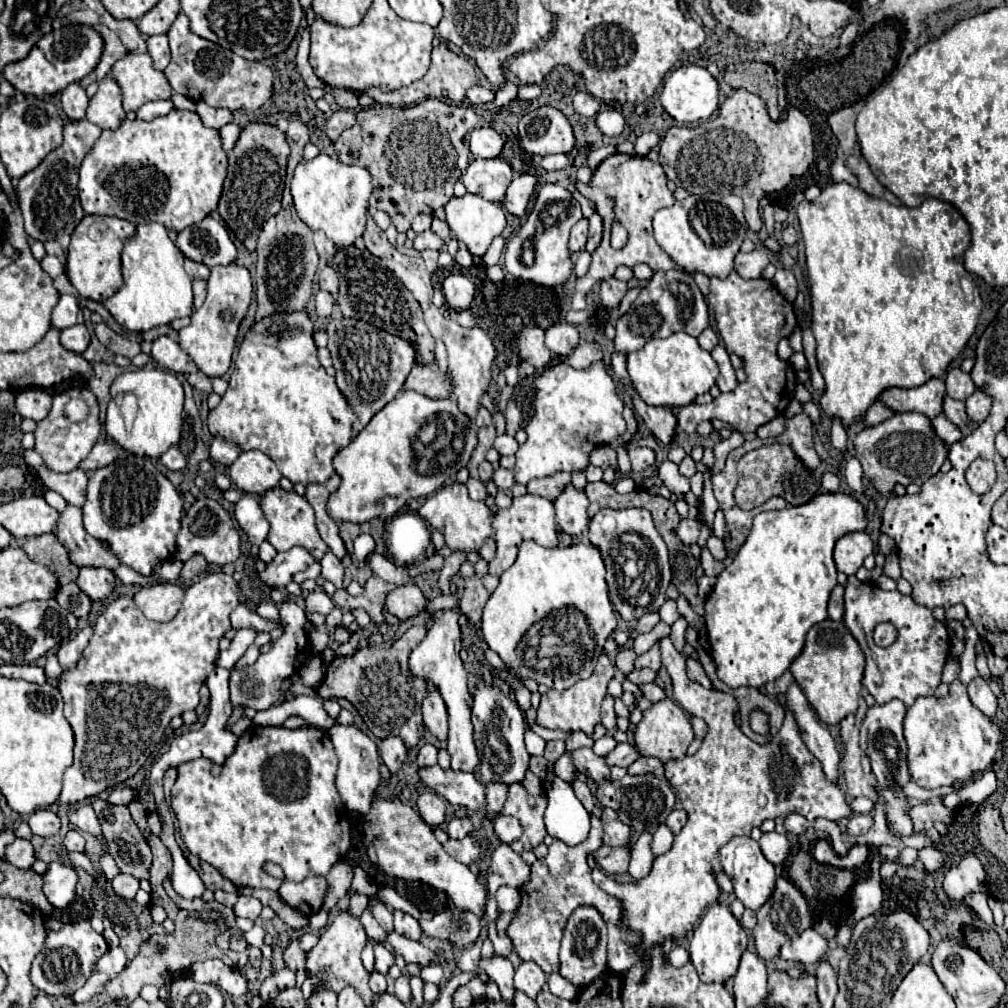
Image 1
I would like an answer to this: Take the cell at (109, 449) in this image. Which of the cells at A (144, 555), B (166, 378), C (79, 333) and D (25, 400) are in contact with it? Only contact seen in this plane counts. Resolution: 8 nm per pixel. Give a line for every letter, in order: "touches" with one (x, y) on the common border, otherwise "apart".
A: touches (105, 466)
B: touches (115, 443)
C: apart
D: apart

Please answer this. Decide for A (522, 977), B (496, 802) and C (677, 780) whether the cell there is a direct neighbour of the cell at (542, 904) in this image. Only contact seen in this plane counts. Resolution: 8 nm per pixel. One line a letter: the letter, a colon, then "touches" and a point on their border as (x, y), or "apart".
A: touches (537, 964)
B: apart
C: touches (623, 910)

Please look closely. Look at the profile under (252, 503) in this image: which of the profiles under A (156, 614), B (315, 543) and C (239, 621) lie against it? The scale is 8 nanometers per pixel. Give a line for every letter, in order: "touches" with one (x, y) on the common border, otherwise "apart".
A: apart
B: touches (265, 517)
C: apart

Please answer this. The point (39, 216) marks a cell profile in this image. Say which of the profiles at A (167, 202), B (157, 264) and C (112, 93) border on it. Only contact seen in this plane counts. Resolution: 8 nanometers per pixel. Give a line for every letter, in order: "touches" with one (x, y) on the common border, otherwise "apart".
A: touches (78, 174)
B: apart
C: touches (94, 124)

